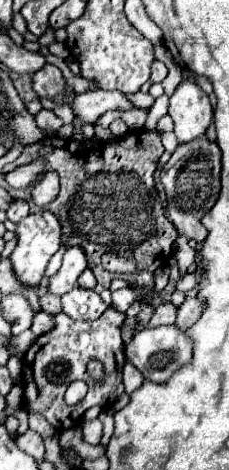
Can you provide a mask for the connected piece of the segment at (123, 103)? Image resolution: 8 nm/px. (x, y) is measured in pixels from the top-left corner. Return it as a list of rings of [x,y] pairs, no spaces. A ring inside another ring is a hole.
[[[88,91],[76,95],[74,99],[74,115],[82,117],[84,123],[94,123],[106,111],[130,111],[134,109],[132,101],[120,91]]]

